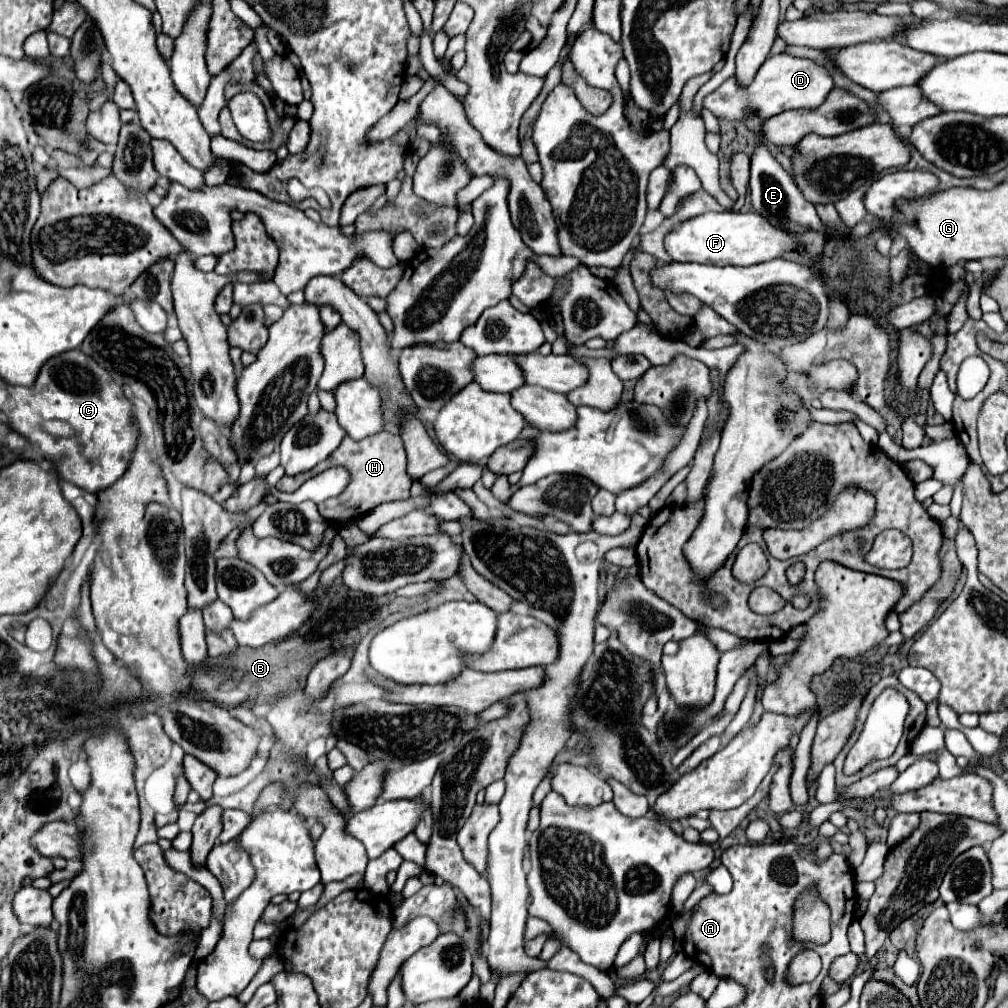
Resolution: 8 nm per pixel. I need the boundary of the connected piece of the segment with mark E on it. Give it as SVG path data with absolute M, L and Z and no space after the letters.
M747 110L743 124L747 126L749 132L755 134L757 138L757 146L753 150L751 156L751 180L749 180L749 190L751 190L751 204L755 208L755 212L759 212L761 216L765 216L767 220L771 220L773 224L783 224L787 226L791 232L801 234L805 226L813 226L819 232L823 232L821 220L815 212L815 206L809 204L809 200L803 196L803 192L797 188L793 176L789 172L783 170L783 166L775 160L775 156L771 154L765 138L763 138L763 118L757 116L755 110Z

